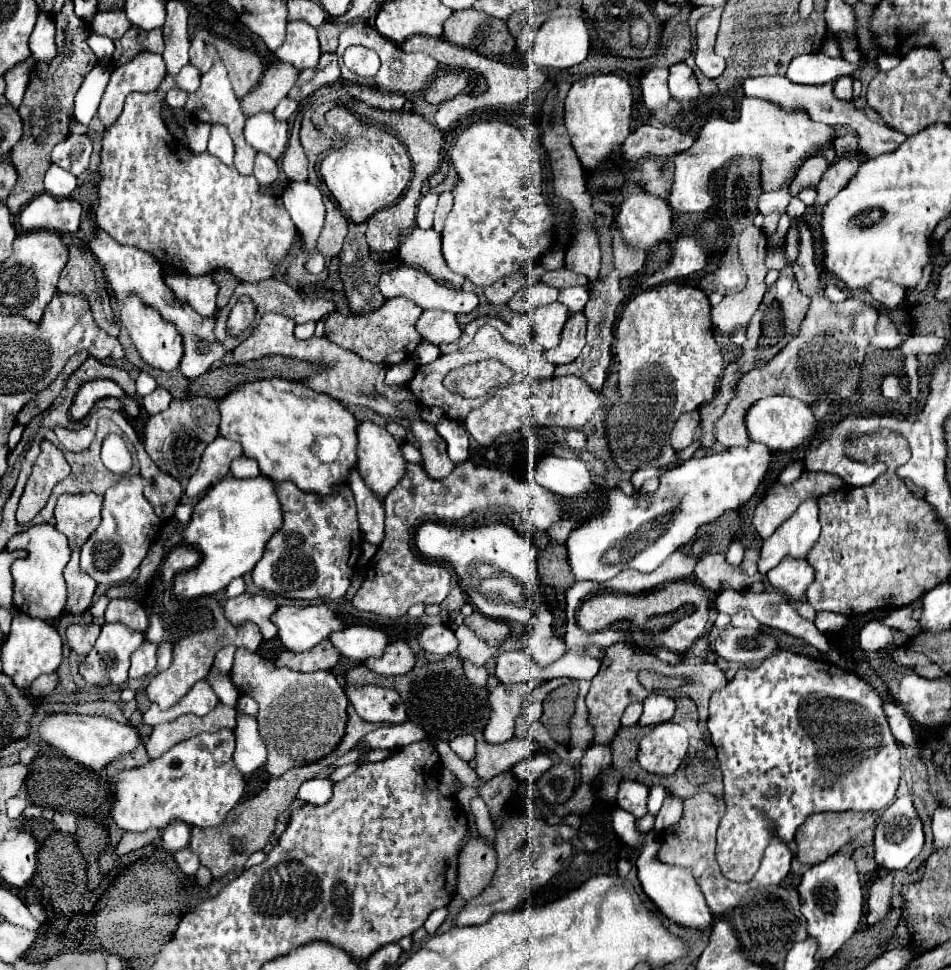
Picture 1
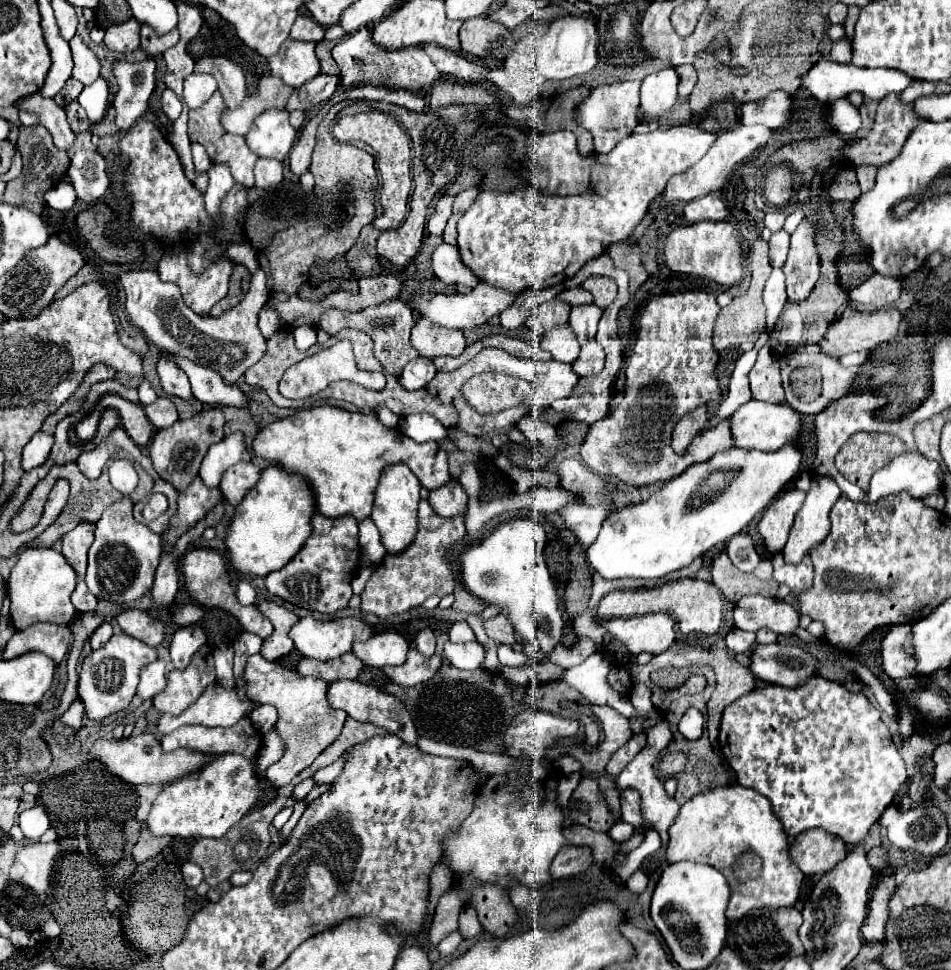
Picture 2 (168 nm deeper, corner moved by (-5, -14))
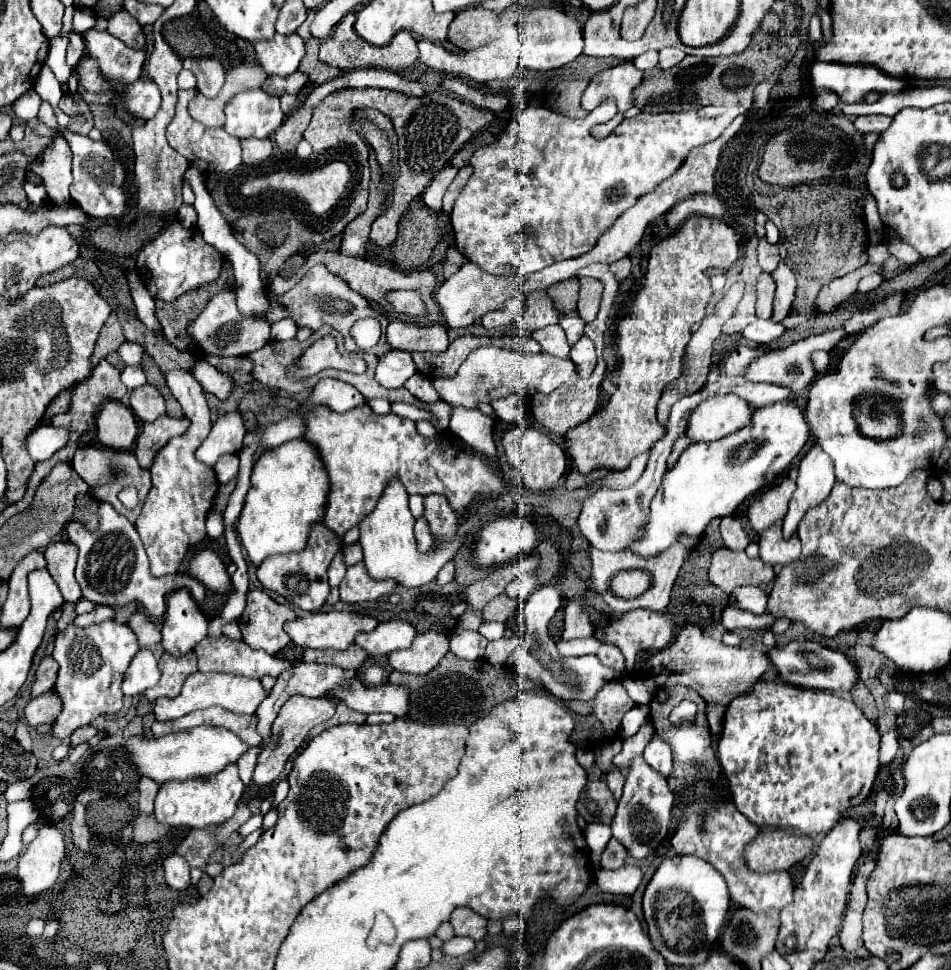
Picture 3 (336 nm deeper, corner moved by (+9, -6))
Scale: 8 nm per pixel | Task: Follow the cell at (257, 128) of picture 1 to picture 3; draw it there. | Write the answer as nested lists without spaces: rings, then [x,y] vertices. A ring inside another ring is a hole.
[[[263,89],[241,91],[225,107],[225,131],[237,139],[269,139],[283,123],[279,97],[267,95]]]

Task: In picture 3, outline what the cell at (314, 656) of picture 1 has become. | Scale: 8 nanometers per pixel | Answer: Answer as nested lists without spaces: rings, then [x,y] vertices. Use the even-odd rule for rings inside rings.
[[[351,645],[345,651],[335,651],[335,649],[323,649],[323,651],[305,649],[303,651],[303,661],[305,663],[335,665],[335,667],[345,669],[347,673],[353,673],[365,659],[367,659],[367,653],[357,645]]]

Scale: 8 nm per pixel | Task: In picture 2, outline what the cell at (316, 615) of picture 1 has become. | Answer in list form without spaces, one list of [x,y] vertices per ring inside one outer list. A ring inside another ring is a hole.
[[[305,617],[291,627],[289,635],[301,655],[329,661],[349,653],[355,641],[367,641],[375,635],[375,631],[359,617],[333,621],[317,621],[313,617]]]

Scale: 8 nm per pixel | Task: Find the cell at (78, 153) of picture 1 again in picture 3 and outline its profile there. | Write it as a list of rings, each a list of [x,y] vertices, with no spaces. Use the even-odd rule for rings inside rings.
[[[67,131],[65,139],[73,153],[73,183],[71,199],[93,217],[121,217],[127,211],[127,189],[123,187],[125,171],[123,165],[113,157],[103,141],[91,141],[89,137]]]

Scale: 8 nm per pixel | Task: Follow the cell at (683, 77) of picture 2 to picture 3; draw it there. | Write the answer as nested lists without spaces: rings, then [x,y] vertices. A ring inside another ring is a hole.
[[[665,47],[665,49],[659,51],[659,67],[663,71],[667,71],[667,69],[675,67],[677,63],[681,63],[683,57],[685,57],[685,51],[675,49],[675,47]]]

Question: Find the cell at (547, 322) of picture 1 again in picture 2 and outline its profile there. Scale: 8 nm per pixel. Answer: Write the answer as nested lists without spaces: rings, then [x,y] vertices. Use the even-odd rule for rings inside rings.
[[[561,325],[561,327],[551,329],[543,337],[541,347],[545,351],[549,351],[553,359],[563,361],[563,363],[573,363],[579,357],[579,349],[581,349],[569,325]]]

